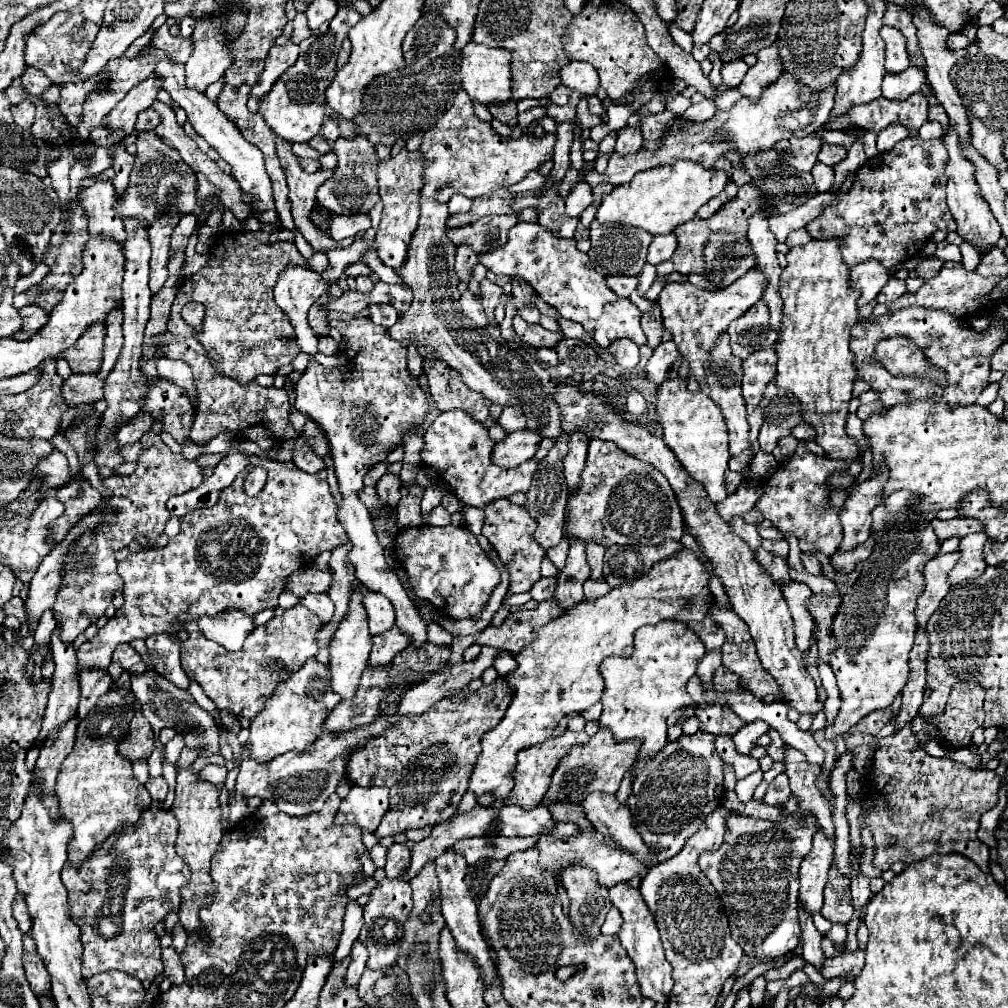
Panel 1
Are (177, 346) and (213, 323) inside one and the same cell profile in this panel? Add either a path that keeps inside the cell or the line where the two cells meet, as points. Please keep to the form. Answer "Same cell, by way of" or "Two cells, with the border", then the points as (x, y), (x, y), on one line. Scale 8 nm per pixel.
Two cells, with the border (167, 329), (183, 337), (196, 338), (206, 349), (206, 354), (212, 363), (213, 369), (219, 370), (230, 378)

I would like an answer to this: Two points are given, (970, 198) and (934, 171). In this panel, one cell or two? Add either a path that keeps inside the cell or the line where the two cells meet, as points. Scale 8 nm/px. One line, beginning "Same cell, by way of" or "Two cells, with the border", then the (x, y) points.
Two cells, with the border (942, 139), (948, 155), (944, 168), (945, 177), (947, 178), (947, 205), (950, 212), (952, 212), (954, 220), (956, 220), (957, 231)

